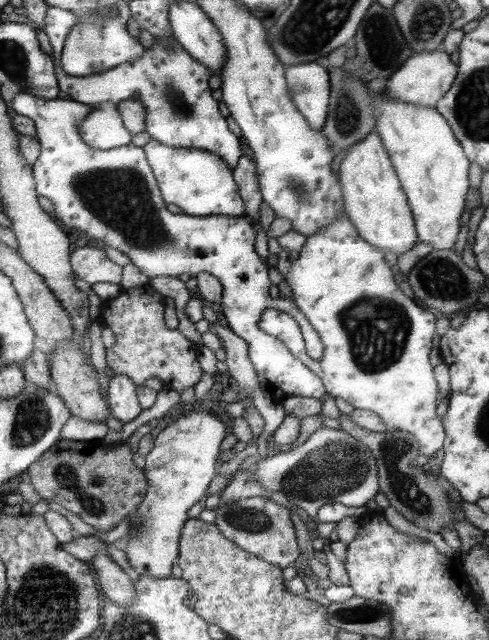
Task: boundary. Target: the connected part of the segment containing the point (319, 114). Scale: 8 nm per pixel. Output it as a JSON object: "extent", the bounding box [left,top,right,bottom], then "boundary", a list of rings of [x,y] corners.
{"extent":[285,63,331,133],"boundary":[[[317,63],[287,65],[285,77],[289,77],[289,95],[295,107],[305,117],[309,127],[319,133],[325,127],[323,121],[327,121],[329,115],[327,99],[331,95],[327,71]]]}

